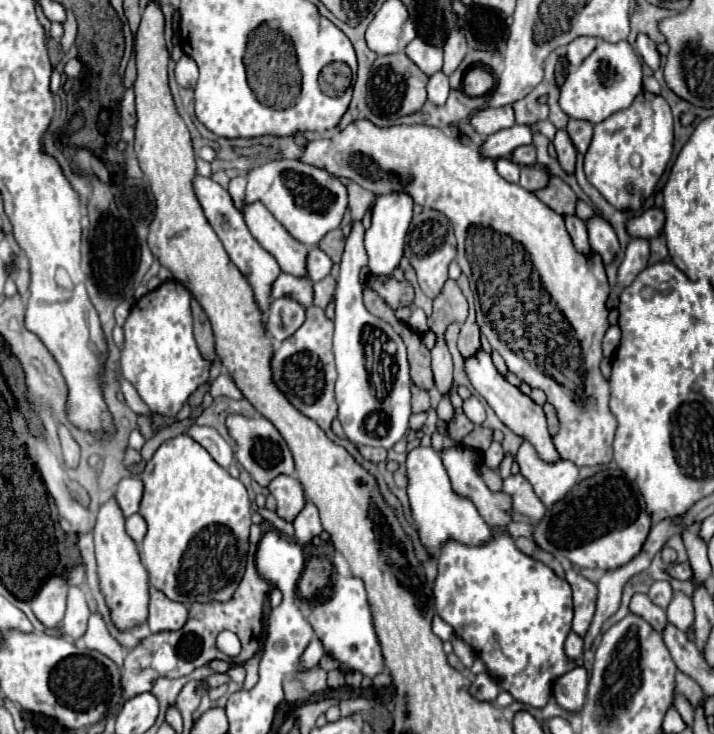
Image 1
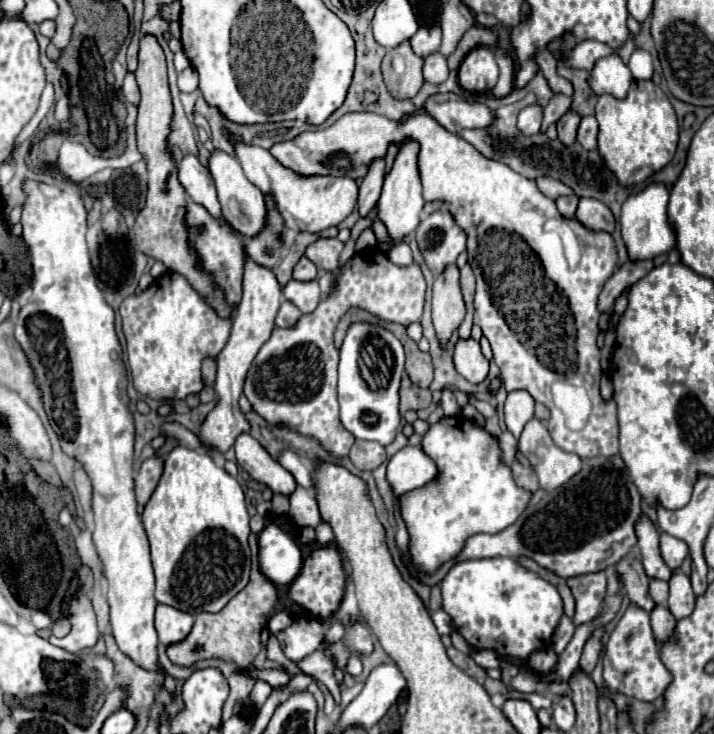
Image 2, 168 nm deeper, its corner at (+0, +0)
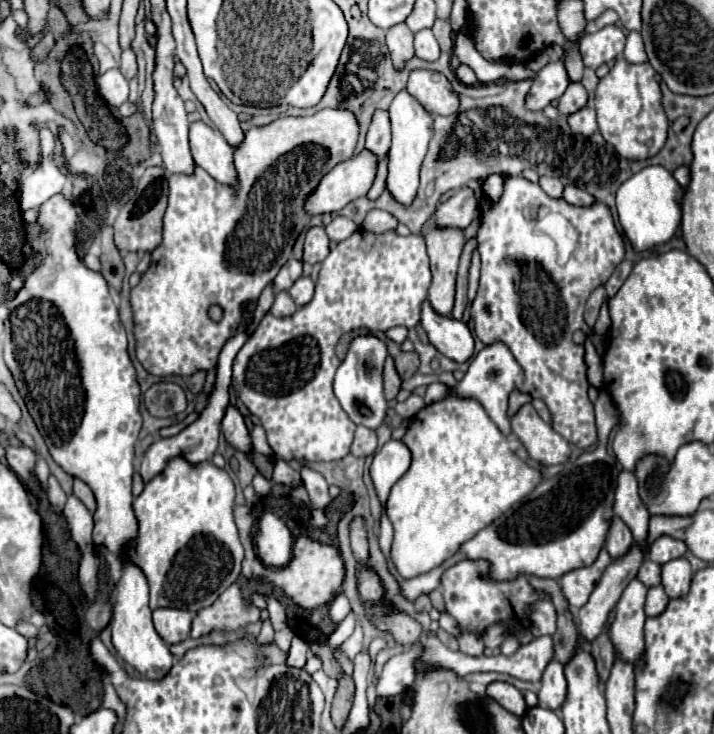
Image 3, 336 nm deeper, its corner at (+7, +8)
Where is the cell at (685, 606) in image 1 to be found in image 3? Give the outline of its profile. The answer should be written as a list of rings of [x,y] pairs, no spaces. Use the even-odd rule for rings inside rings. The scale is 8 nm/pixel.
[[[684,557],[672,559],[662,565],[662,587],[670,599],[686,597],[690,591],[692,569]]]

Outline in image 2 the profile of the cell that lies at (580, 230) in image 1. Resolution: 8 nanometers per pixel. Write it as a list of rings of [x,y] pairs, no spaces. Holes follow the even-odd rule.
[[[565,195],[565,197],[557,197],[555,203],[557,203],[557,209],[565,215],[565,217],[573,217],[575,215],[575,209],[577,209],[577,197],[575,195]]]

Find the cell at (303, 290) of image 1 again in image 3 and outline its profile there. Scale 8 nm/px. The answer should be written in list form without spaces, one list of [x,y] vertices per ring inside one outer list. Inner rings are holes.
[[[300,277],[300,279],[288,289],[288,293],[290,293],[290,297],[294,299],[294,303],[296,303],[298,307],[302,307],[302,305],[306,305],[306,303],[312,299],[312,295],[314,295],[314,283],[312,283],[310,277]]]

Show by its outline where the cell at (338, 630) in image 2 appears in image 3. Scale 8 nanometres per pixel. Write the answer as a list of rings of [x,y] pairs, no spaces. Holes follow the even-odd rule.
[[[340,593],[340,595],[330,603],[330,619],[332,619],[332,623],[340,623],[348,613],[350,613],[350,603],[348,603],[348,599]]]

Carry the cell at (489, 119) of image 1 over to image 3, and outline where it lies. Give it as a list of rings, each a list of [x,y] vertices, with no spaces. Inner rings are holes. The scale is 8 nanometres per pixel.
[[[412,71],[408,79],[408,93],[434,115],[454,115],[460,109],[458,93],[450,81],[436,71]]]

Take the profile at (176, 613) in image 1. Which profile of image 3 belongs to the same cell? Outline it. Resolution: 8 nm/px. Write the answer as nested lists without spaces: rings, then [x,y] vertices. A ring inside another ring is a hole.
[[[160,607],[160,609],[154,609],[152,617],[154,617],[154,627],[156,627],[158,635],[168,645],[184,641],[190,633],[190,623],[192,623],[192,613],[190,611]]]

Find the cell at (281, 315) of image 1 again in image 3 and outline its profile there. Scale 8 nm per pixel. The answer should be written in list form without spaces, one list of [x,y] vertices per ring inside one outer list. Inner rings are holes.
[[[278,291],[270,313],[272,313],[274,317],[286,317],[286,315],[292,315],[296,309],[298,309],[298,307],[294,305],[292,297],[290,297],[286,291]]]

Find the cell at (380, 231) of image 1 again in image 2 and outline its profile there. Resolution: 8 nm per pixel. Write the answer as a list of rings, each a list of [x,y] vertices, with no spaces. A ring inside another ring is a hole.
[[[405,139],[403,145],[399,147],[399,153],[395,157],[395,163],[391,171],[385,177],[383,193],[379,197],[379,219],[387,225],[389,235],[393,237],[395,243],[399,243],[407,233],[413,233],[419,225],[419,217],[423,211],[423,195],[421,195],[421,179],[419,179],[419,165],[417,165],[417,155],[419,155],[419,143],[415,139]]]

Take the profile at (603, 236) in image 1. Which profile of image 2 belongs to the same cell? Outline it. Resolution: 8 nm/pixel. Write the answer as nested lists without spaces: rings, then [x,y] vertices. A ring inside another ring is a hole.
[[[579,199],[575,219],[579,219],[583,225],[587,225],[593,231],[607,231],[613,233],[615,219],[609,207],[597,199]]]

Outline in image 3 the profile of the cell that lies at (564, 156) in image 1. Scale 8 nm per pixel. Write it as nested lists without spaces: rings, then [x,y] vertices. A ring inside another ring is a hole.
[[[570,83],[568,89],[564,91],[564,95],[558,99],[558,111],[560,115],[568,117],[572,113],[576,113],[578,109],[582,109],[588,101],[588,93],[580,83]]]

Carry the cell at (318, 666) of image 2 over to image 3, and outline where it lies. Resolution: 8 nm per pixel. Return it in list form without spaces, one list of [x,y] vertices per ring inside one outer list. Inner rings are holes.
[[[286,627],[286,629],[282,629],[282,631],[276,631],[274,643],[276,643],[284,653],[288,653],[288,651],[290,651],[290,629]]]

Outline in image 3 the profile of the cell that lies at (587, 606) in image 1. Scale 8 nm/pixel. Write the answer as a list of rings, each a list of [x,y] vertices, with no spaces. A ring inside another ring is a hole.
[[[600,551],[598,559],[588,565],[588,567],[580,567],[580,569],[574,569],[574,571],[568,571],[566,575],[560,577],[560,583],[562,583],[562,591],[570,603],[570,609],[578,611],[582,605],[586,605],[590,593],[594,591],[596,583],[600,581],[604,569],[612,563],[608,551]]]

